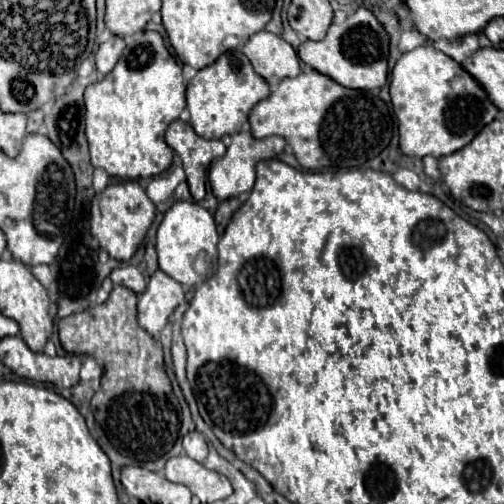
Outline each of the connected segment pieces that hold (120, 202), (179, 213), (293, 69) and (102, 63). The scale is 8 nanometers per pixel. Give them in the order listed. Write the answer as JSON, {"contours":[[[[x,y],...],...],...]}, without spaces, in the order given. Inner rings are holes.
{"contours":[[[[135,180],[109,184],[103,192],[97,192],[91,200],[91,232],[99,240],[99,246],[109,252],[111,258],[127,262],[141,240],[147,234],[155,218],[155,204],[147,198],[145,190]]],[[[175,202],[165,212],[165,218],[157,228],[155,248],[159,256],[159,268],[173,280],[187,286],[195,286],[197,282],[201,282],[201,276],[195,274],[195,270],[191,268],[191,262],[201,250],[205,250],[213,258],[217,254],[217,240],[219,236],[217,236],[215,220],[203,206],[199,206],[197,202]]],[[[267,30],[253,34],[243,46],[243,54],[271,88],[277,88],[283,78],[293,78],[301,72],[301,60],[293,46]]],[[[111,36],[107,42],[103,42],[95,54],[97,60],[97,70],[101,74],[107,74],[113,70],[113,66],[117,64],[117,60],[121,58],[125,50],[125,40],[121,36]]]]}

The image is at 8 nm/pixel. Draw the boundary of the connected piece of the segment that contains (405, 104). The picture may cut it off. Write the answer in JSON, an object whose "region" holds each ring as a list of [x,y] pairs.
{"region":[[[417,46],[397,60],[391,72],[391,102],[399,120],[399,148],[403,154],[415,158],[427,154],[439,158],[461,150],[499,114],[485,88],[459,62],[433,46]]]}

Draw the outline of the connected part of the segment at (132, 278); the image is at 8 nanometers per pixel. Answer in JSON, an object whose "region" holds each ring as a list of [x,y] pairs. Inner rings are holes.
{"region":[[[121,266],[121,268],[115,268],[109,278],[113,280],[113,284],[121,284],[137,294],[141,294],[145,290],[145,278],[141,274],[141,270],[137,266]]]}

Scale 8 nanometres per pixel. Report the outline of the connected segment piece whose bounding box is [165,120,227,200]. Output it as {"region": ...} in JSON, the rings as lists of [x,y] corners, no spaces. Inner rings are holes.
{"region":[[[175,120],[169,124],[165,134],[167,144],[183,160],[183,170],[187,174],[187,184],[195,200],[205,197],[205,178],[213,158],[219,158],[227,152],[221,140],[207,140],[195,134],[189,122]]]}

